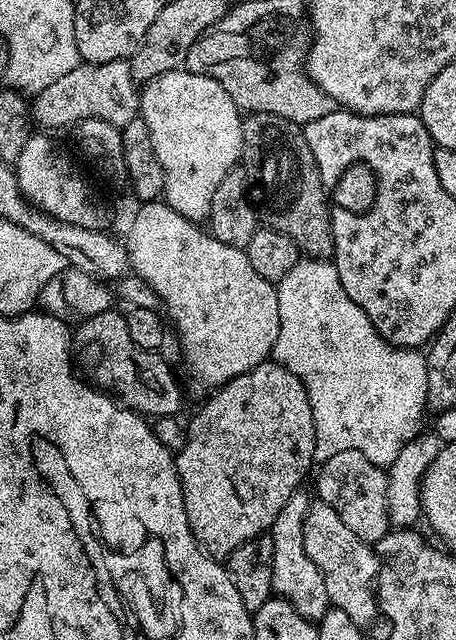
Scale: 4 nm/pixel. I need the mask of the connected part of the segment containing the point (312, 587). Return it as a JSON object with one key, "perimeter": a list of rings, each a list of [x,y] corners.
{"perimeter":[[[305,491],[293,492],[289,501],[281,505],[281,513],[269,532],[273,541],[273,592],[278,598],[289,601],[301,617],[318,621],[325,617],[331,602],[329,593],[325,593],[325,577],[321,577],[321,569],[317,569],[317,565],[309,561],[309,553],[305,553],[305,517],[313,502],[312,496],[307,496]]]}

